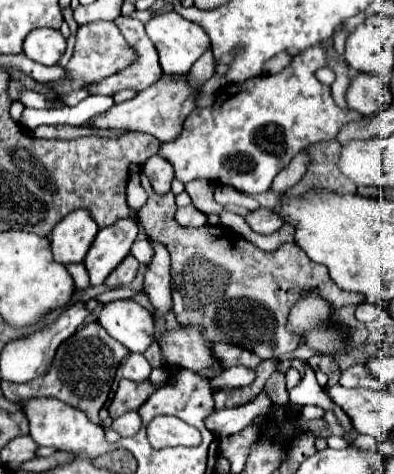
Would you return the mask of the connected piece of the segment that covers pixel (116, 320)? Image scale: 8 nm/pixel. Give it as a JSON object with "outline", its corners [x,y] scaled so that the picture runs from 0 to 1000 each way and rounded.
{"outline":[[[294,633],[264,641],[249,679],[330,743],[360,747],[391,722],[386,662],[345,633]]]}

